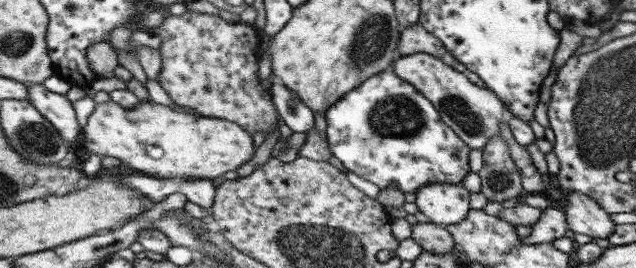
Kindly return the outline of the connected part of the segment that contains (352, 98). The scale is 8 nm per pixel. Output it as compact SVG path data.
M391 69L371 75L370 78L364 79L351 91L344 93L335 103L327 107L324 111L324 119L326 123L326 140L329 151L333 157L339 159L347 172L350 171L367 181L371 181L379 190L385 189L386 187L396 187L396 189L404 195L405 193L415 193L415 191L419 190L419 187L425 187L425 185L431 185L431 183L449 183L449 185L461 186L460 179L465 173L470 171L467 159L470 148L450 130L450 127L447 127L447 125L441 121L439 114L435 111L431 103L429 103L429 100L425 99L410 83L399 79L399 76L395 75Z

